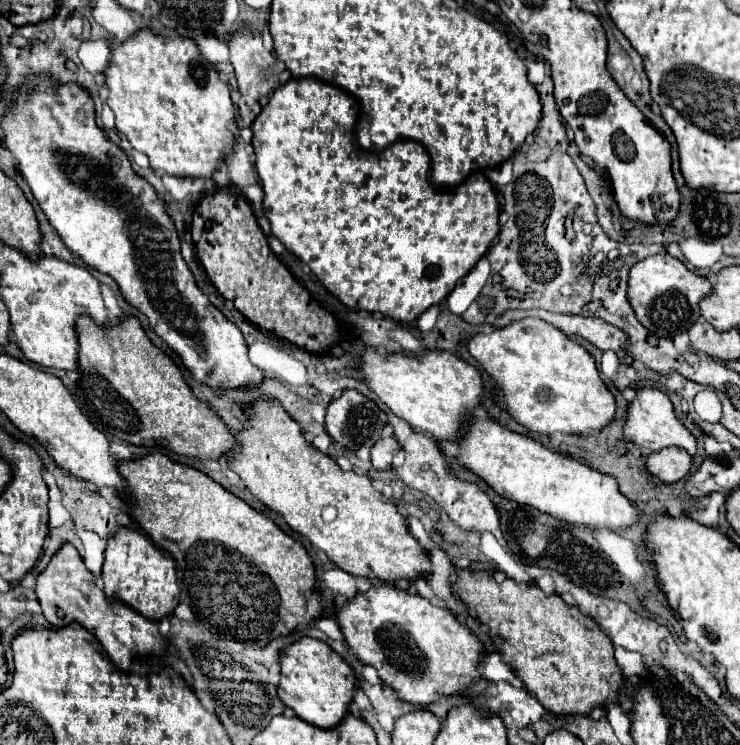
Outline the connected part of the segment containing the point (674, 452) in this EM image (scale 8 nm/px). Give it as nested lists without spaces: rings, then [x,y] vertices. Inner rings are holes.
[[[662,449],[648,457],[646,467],[662,483],[676,483],[692,473],[692,455],[686,449]]]

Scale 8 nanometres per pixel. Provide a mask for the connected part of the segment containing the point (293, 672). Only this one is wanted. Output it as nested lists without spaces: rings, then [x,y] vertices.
[[[300,637],[290,647],[280,651],[280,667],[278,695],[282,697],[282,703],[288,705],[300,719],[324,729],[342,721],[352,701],[356,675],[336,651],[320,639]]]

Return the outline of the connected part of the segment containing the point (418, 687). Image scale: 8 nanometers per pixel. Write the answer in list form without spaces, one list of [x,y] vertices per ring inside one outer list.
[[[380,583],[378,587],[376,587],[376,585],[370,585],[370,589],[368,589],[366,593],[358,593],[356,597],[348,599],[340,609],[336,609],[336,617],[334,617],[334,619],[338,621],[340,631],[342,631],[342,635],[344,635],[344,641],[348,643],[350,651],[352,651],[362,663],[376,667],[378,677],[380,677],[384,683],[392,685],[392,687],[398,691],[400,699],[404,699],[404,701],[408,701],[408,703],[414,703],[414,705],[428,705],[428,703],[440,699],[442,695],[462,693],[462,691],[470,685],[472,679],[480,679],[480,673],[476,671],[476,665],[478,665],[478,661],[482,659],[482,645],[480,645],[480,641],[468,631],[468,627],[462,625],[462,623],[458,623],[456,617],[454,617],[448,609],[436,607],[436,605],[432,605],[428,599],[424,599],[424,597],[420,597],[420,595],[416,595],[416,593],[408,593],[408,591],[404,591],[404,589],[400,589],[400,587],[392,585],[392,583]]]

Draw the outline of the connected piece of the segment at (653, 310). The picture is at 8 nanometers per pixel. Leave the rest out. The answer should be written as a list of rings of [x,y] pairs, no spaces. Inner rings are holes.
[[[668,253],[648,257],[630,269],[630,305],[638,321],[662,339],[672,339],[674,335],[688,331],[700,319],[700,301],[708,295],[712,295],[712,283],[706,277],[692,273],[682,261],[670,257]]]

